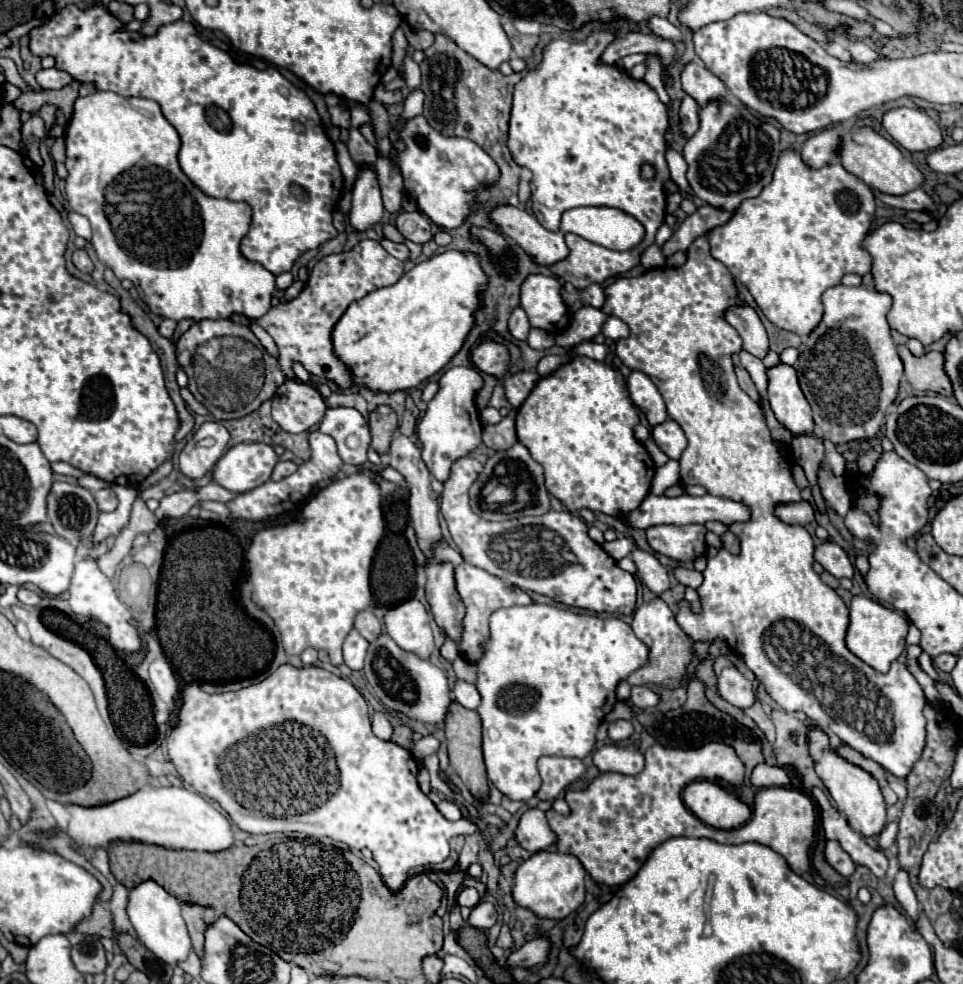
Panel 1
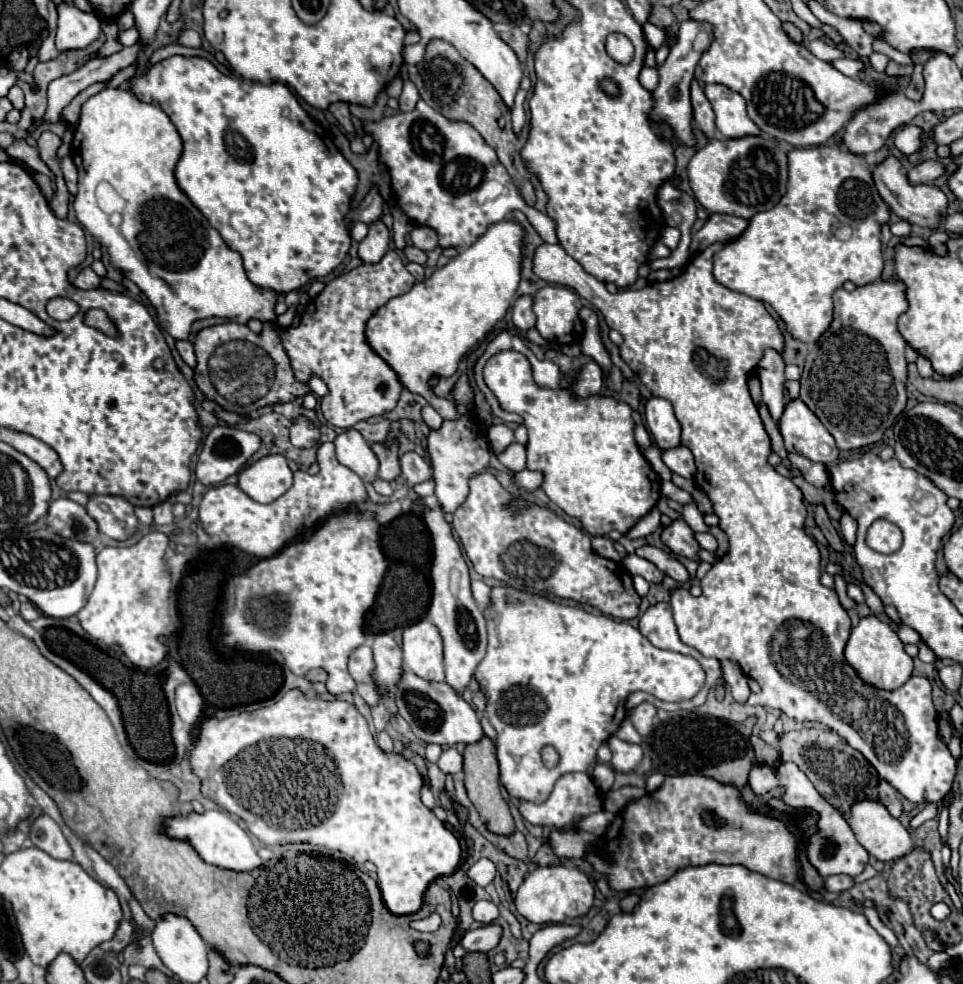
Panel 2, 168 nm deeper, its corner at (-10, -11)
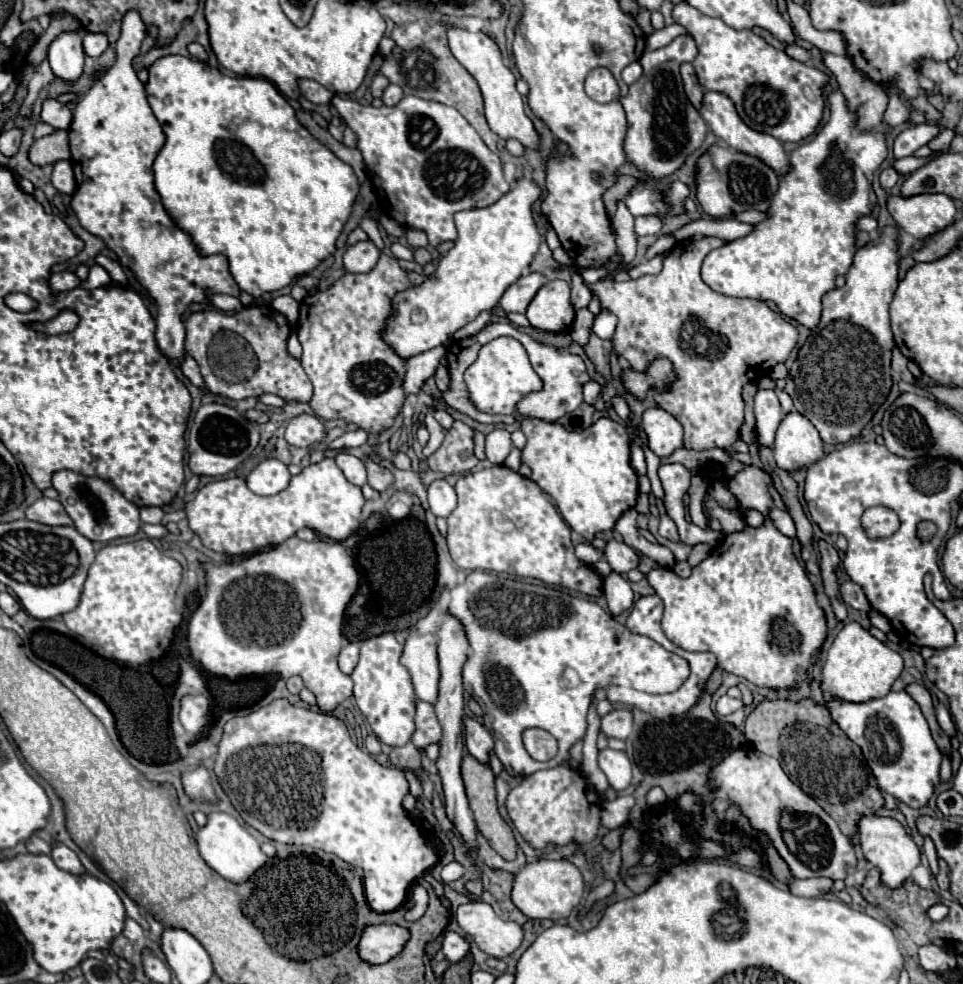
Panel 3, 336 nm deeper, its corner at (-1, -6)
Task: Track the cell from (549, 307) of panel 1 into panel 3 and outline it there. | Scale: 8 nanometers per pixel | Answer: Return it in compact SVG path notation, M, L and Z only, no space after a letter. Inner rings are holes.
M564 280L546 282L532 298L526 310L526 318L538 330L568 332L574 322L570 286Z

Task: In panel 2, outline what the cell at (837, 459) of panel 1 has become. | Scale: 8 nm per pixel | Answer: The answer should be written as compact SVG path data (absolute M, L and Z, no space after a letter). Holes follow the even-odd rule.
M801 399L787 403L785 413L779 419L779 431L789 453L799 453L823 465L837 461L839 449L835 445L835 439Z

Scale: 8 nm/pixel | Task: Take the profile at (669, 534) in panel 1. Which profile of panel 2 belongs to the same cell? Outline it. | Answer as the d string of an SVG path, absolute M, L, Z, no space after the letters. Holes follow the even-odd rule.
M683 519L673 521L673 523L669 525L669 529L663 529L661 539L663 539L663 543L665 543L675 555L683 555L683 557L687 557L687 559L697 559L699 545L697 545L697 541L693 539L693 533L689 531L689 525L687 525Z

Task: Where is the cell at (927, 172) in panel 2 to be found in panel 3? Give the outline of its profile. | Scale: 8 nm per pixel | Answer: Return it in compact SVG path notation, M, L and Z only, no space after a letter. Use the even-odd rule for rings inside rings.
M890 166L890 168L882 170L882 174L880 174L880 184L882 184L884 190L892 190L892 188L896 186L898 178L900 178L900 174Z

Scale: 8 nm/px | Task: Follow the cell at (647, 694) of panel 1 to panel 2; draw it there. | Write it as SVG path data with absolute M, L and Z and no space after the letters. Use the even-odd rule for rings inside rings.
M641 703L641 705L635 707L633 711L627 711L625 719L629 719L629 721L635 725L637 733L639 733L641 737L645 737L645 735L649 735L651 729L653 729L653 717L655 717L655 713L657 713L657 709L655 709L651 703Z

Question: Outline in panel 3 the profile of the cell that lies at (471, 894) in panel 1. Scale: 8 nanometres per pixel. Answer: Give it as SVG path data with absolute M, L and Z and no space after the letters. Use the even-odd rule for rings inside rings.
M474 900L462 904L456 912L460 928L472 936L482 952L494 958L506 958L522 942L522 926L496 916L490 904Z

